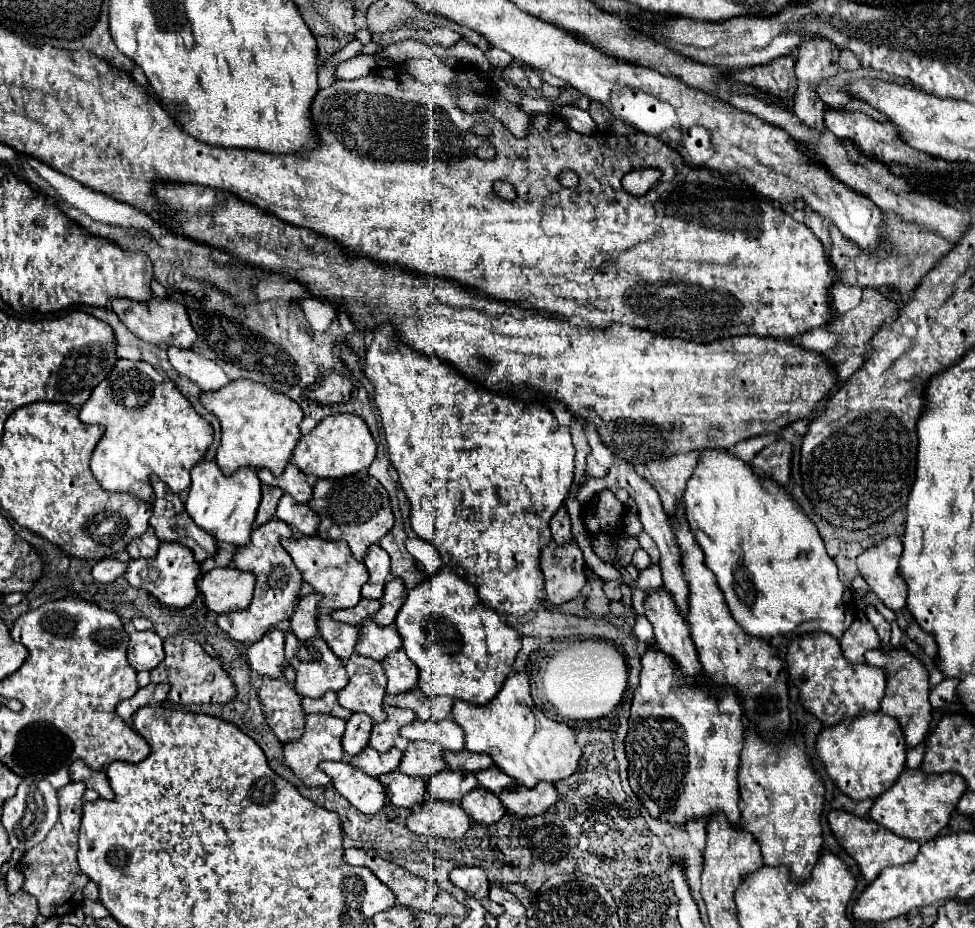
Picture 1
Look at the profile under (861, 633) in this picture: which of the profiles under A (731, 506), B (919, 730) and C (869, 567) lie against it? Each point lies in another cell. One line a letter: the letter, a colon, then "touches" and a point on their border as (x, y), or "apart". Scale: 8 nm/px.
A: touches (848, 627)
B: touches (867, 651)
C: apart

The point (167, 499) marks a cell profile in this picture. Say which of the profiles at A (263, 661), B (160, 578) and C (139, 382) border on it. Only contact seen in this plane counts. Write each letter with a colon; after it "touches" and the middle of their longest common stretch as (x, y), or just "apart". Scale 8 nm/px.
A: apart
B: touches (186, 547)
C: touches (163, 482)

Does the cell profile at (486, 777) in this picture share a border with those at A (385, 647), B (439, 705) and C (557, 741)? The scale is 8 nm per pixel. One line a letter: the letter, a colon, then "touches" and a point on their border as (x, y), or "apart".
A: apart
B: apart
C: touches (506, 773)

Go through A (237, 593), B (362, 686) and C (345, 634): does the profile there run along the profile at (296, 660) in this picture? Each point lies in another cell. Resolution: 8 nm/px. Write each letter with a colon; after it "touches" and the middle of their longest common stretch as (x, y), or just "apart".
A: apart
B: touches (347, 678)
C: touches (332, 649)

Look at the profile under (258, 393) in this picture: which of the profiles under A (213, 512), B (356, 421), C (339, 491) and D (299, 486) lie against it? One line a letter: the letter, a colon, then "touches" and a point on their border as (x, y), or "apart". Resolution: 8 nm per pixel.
A: touches (233, 471)
B: touches (295, 445)
C: apart
D: touches (273, 471)

